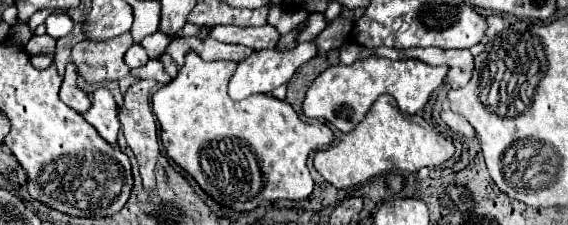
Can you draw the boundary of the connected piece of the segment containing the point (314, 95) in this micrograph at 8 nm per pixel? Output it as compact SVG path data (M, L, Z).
M368 57L368 59L358 59L352 65L334 65L328 67L324 73L320 73L314 83L308 87L304 103L302 103L302 113L308 119L324 119L342 133L352 131L372 103L376 101L378 95L388 93L394 95L398 107L402 113L418 113L430 99L430 93L438 89L444 83L444 77L448 73L446 65L432 67L416 59L406 59L406 61L390 61L390 59L378 59L378 57Z

